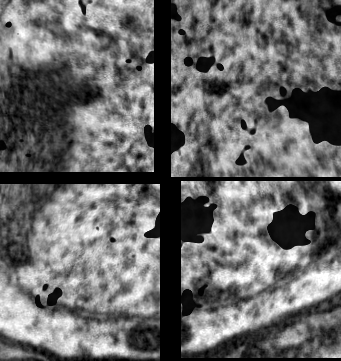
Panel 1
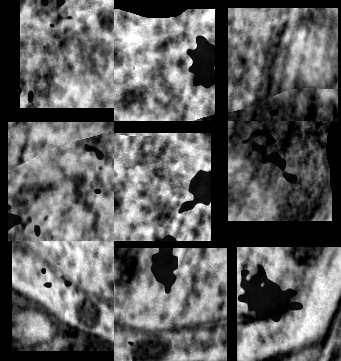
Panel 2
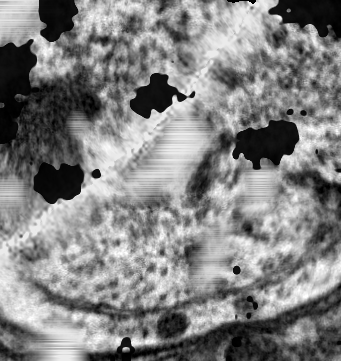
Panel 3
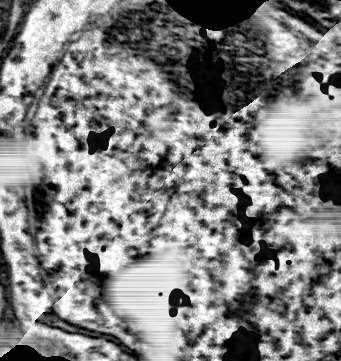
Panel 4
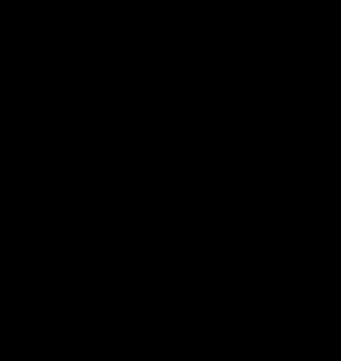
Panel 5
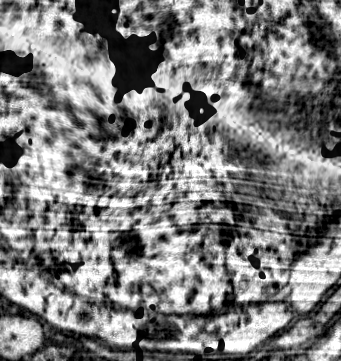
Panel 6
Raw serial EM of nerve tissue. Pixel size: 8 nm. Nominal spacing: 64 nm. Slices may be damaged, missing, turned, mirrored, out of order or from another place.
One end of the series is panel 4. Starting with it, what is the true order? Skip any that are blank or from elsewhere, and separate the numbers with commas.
4, 1, 3, 2, 6

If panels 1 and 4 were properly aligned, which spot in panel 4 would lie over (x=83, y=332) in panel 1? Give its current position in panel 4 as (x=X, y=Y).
(x=20, y=89)

